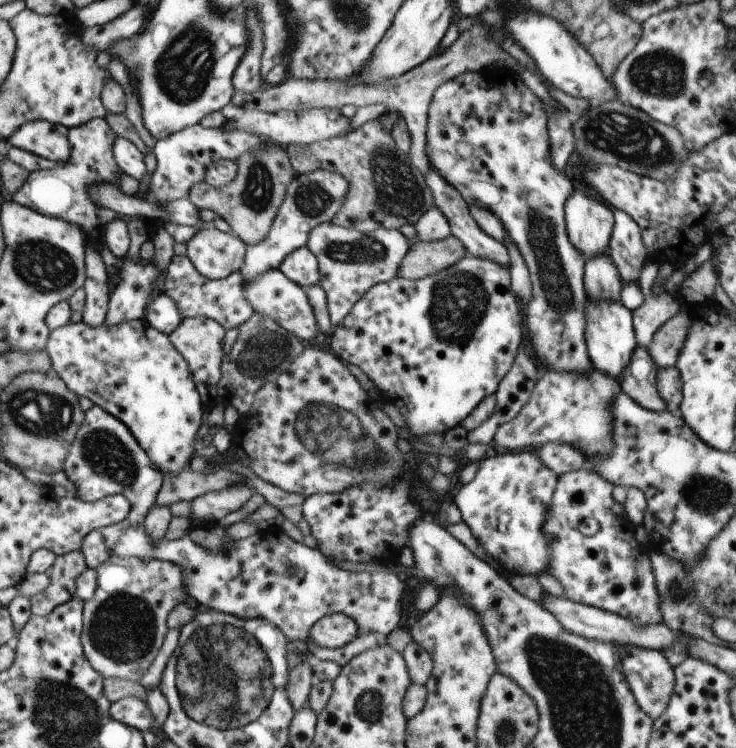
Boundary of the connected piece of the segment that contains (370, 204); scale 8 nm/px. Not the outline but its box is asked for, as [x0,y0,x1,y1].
[284,114,434,233]

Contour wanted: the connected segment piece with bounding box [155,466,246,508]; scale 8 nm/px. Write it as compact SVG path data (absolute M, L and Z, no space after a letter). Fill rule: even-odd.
M186 466L178 475L164 474L155 505L169 508L172 504L181 501L192 502L208 492L220 491L236 483L244 483L245 479L242 475L226 469L200 473Z

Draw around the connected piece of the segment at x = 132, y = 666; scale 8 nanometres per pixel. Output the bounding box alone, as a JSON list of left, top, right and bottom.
[83,556,187,682]

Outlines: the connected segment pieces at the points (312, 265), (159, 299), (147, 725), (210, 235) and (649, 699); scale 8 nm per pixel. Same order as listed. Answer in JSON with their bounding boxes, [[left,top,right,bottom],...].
[[279,246,319,289],[146,294,182,335],[109,697,155,732],[186,226,246,279],[617,645,675,719]]

